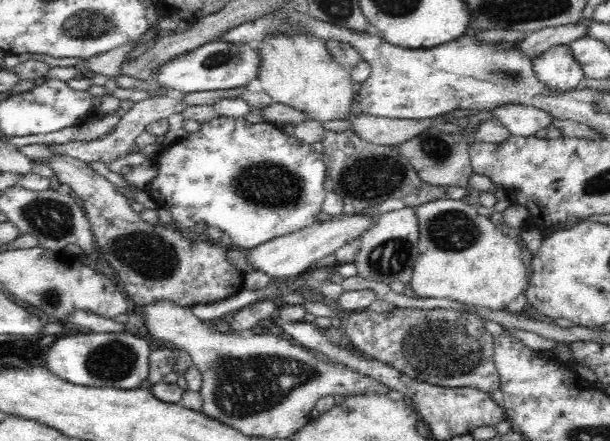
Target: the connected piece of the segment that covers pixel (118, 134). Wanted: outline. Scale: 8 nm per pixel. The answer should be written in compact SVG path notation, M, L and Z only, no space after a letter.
M171 92L171 94L168 95L156 95L146 100L136 102L133 107L121 117L116 129L98 140L90 140L87 143L72 141L70 143L54 143L54 145L49 143L47 145L54 155L75 157L87 164L94 161L101 161L108 166L113 165L118 156L130 152L130 147L134 145L134 141L136 141L142 133L146 132L146 127L150 125L150 123L166 120L168 117L174 115L174 113L181 113L186 105L187 103L183 102L183 94L181 93L173 94L173 92Z

